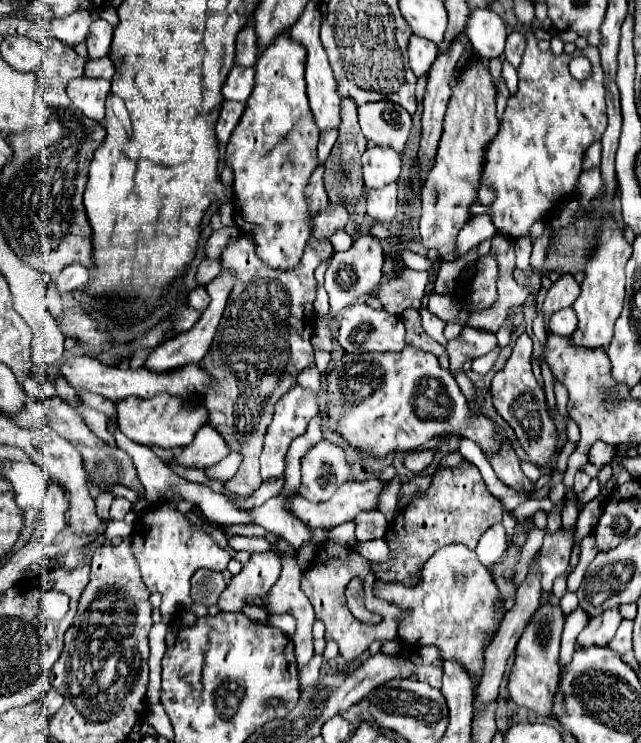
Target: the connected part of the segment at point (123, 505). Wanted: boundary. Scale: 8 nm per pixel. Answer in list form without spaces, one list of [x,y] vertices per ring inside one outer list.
[[[116,497],[114,503],[112,503],[112,507],[110,507],[110,517],[112,517],[112,519],[124,519],[124,515],[126,515],[130,509],[132,509],[132,503],[130,503],[128,499]]]

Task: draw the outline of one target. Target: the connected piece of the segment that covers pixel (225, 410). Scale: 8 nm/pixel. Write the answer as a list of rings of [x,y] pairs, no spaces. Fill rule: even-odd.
[[[248,235],[230,239],[222,253],[222,261],[236,269],[236,285],[228,297],[220,331],[216,331],[210,351],[200,365],[220,383],[218,393],[208,395],[204,401],[208,425],[220,431],[230,451],[238,451],[244,457],[238,473],[224,481],[226,495],[234,499],[248,499],[260,487],[260,451],[274,405],[296,383],[298,373],[312,363],[310,337],[316,329],[312,307],[316,299],[314,271],[332,255],[334,247],[328,239],[310,241],[296,269],[276,271],[260,261]]]

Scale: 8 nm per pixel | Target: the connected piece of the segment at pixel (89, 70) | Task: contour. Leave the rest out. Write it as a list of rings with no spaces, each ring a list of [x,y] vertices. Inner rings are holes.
[[[102,57],[102,59],[96,59],[96,61],[88,59],[88,61],[86,61],[86,71],[84,71],[84,75],[86,75],[86,77],[112,79],[114,71],[116,71],[116,69],[114,69],[114,63],[110,61],[110,57]]]

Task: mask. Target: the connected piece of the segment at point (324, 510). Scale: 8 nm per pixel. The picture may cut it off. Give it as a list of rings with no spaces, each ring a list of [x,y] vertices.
[[[346,481],[338,487],[338,491],[324,503],[312,503],[300,493],[288,497],[288,507],[292,507],[292,515],[304,519],[310,527],[332,529],[344,521],[354,519],[360,511],[376,509],[376,497],[380,493],[382,481]]]

